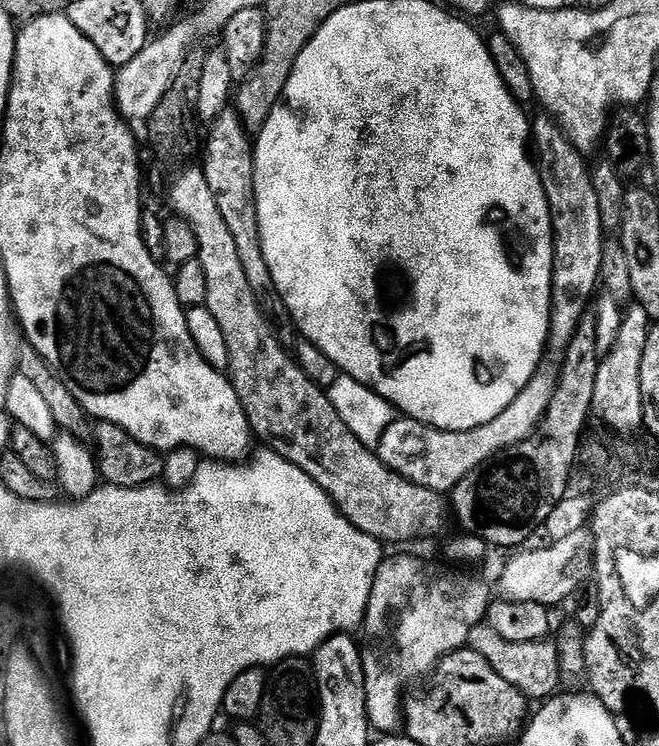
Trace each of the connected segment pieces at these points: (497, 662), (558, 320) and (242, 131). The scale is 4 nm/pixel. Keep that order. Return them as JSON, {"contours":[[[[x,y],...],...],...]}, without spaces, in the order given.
{"contours":[[[[485,622],[470,630],[467,647],[486,658],[491,668],[506,682],[510,682],[511,685],[519,689],[525,699],[540,702],[549,699],[559,691],[558,686],[562,682],[562,675],[558,648],[553,641],[551,643],[550,640],[534,643],[506,642],[493,627]]],[[[547,114],[533,119],[530,124],[530,140],[538,161],[540,180],[552,215],[552,331],[548,334],[547,351],[557,358],[563,357],[584,311],[589,311],[588,299],[595,297],[596,283],[601,283],[603,244],[606,239],[598,197],[592,185],[591,171],[586,167],[581,153],[564,136],[555,120]]],[[[225,110],[223,112],[220,113],[219,117],[217,117],[212,123],[211,126],[209,127],[211,128],[209,134],[208,134],[208,138],[206,140],[204,140],[204,150],[205,150],[205,146],[206,146],[206,154],[204,156],[204,164],[202,163],[202,171],[204,174],[204,177],[207,179],[209,185],[210,185],[210,190],[213,191],[214,193],[214,198],[216,203],[218,204],[218,210],[221,211],[222,213],[222,218],[225,219],[226,221],[226,226],[229,227],[230,229],[230,234],[233,235],[234,237],[234,242],[235,245],[238,247],[238,258],[241,259],[241,263],[242,263],[242,268],[244,269],[245,273],[246,273],[246,280],[250,285],[250,290],[252,290],[254,292],[254,296],[256,298],[256,300],[259,302],[260,306],[263,308],[269,308],[269,311],[271,312],[271,310],[279,316],[278,318],[278,322],[276,321],[277,327],[279,329],[281,329],[279,331],[279,337],[281,340],[281,343],[283,344],[284,347],[290,348],[293,347],[295,345],[295,341],[296,341],[296,332],[295,329],[293,327],[290,327],[290,318],[288,316],[286,312],[286,309],[283,305],[283,300],[281,298],[279,298],[279,296],[276,295],[276,290],[273,286],[273,276],[270,274],[270,270],[269,267],[266,266],[266,260],[265,260],[265,255],[262,254],[262,246],[261,246],[261,232],[260,232],[260,227],[258,226],[258,218],[257,218],[257,200],[256,200],[256,187],[255,187],[255,159],[254,159],[254,152],[252,149],[252,144],[247,132],[247,129],[244,127],[244,125],[241,123],[240,119],[239,119],[239,115],[232,110]]]]}

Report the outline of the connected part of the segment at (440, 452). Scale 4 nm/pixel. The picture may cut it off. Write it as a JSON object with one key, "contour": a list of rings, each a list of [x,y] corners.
{"contour":[[[541,363],[534,378],[530,378],[518,398],[514,398],[514,402],[510,402],[510,406],[506,406],[506,410],[498,414],[498,418],[474,430],[451,432],[432,428],[417,420],[396,418],[381,436],[378,447],[380,461],[418,486],[426,486],[441,494],[451,493],[471,472],[479,472],[499,452],[522,443],[526,437],[537,431],[538,425],[548,412],[556,386],[557,365],[548,363]]]}

